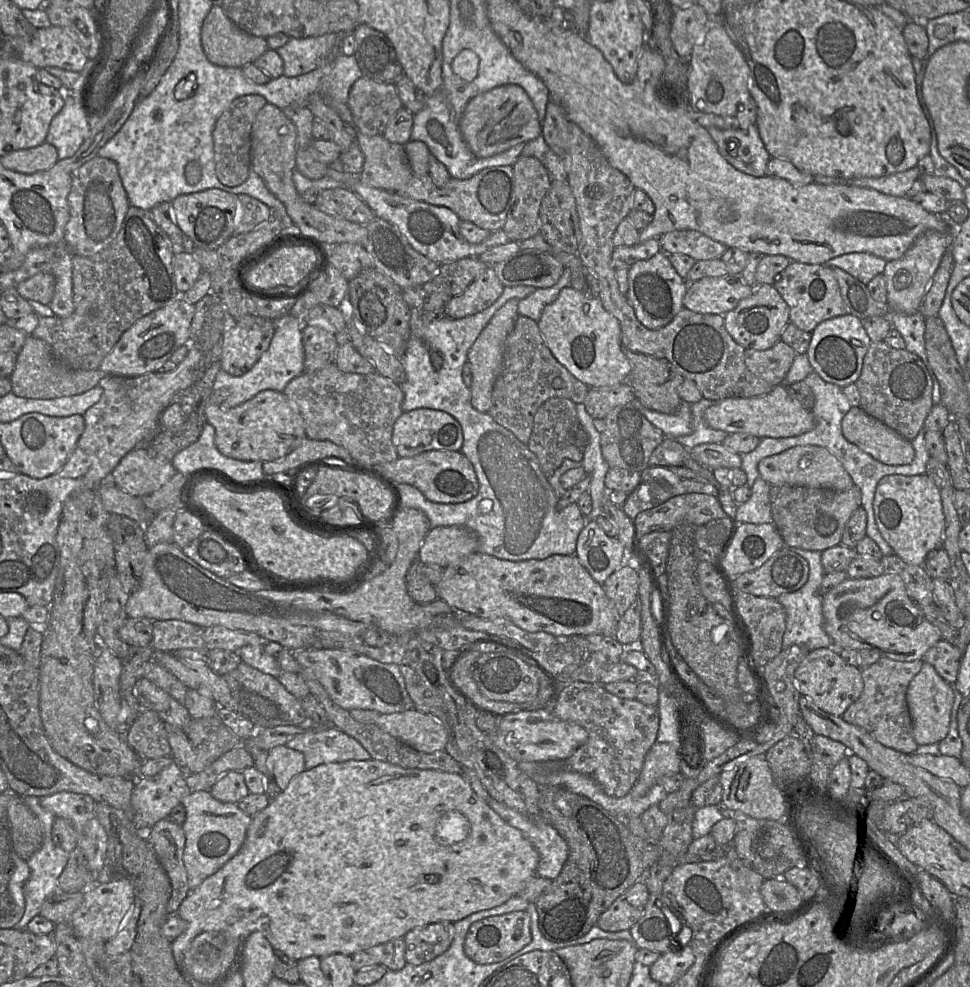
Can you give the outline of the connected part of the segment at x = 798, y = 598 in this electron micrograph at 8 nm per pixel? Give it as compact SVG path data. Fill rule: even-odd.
M795 547L789 548L808 562L809 575L807 582L799 590L783 594L777 598L786 612L786 628L782 640L782 649L792 645L804 645L809 651L819 648L834 648L832 639L824 630L822 612L823 595L820 594L820 585L826 573L821 563L821 552L808 551Z

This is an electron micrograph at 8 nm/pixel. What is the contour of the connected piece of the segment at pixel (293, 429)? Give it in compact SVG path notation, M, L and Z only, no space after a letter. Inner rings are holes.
M263 390L228 410L207 403L205 416L215 429L215 445L219 452L238 460L269 462L281 459L306 437L304 421L297 408L283 392L274 390Z

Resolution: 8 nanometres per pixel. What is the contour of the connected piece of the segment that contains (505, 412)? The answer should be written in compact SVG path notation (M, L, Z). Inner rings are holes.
M519 315L515 326L504 345L503 368L497 377L492 391L492 406L488 413L501 426L511 431L517 439L527 445L532 434L534 416L539 407L551 398L567 398L575 404L584 402L590 387L576 379L557 359L546 345L538 323Z

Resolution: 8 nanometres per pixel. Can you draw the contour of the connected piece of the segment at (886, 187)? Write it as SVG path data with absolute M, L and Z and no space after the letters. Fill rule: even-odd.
M916 167L906 171L878 178L863 177L850 179L846 184L859 187L868 187L884 194L892 196L906 196L912 184L920 177L919 169Z

